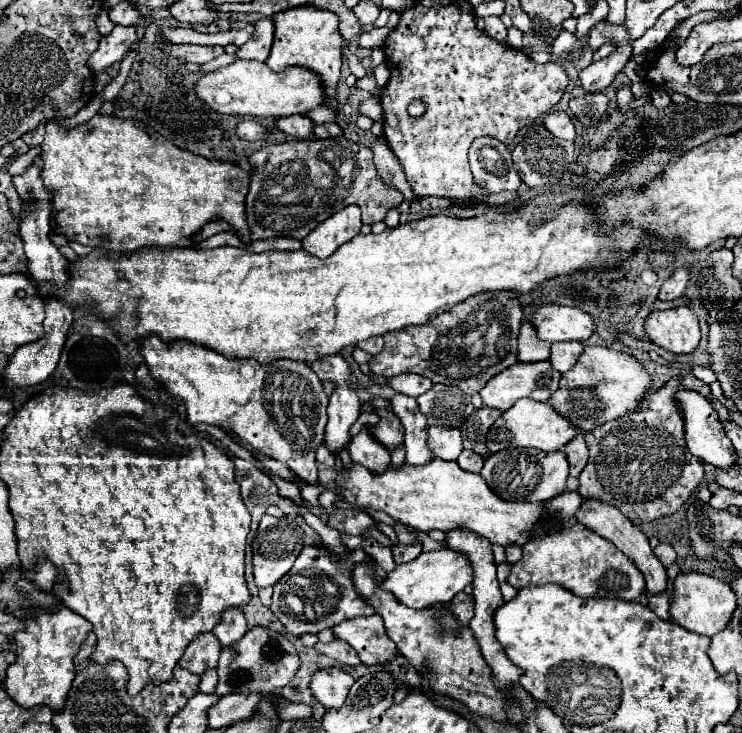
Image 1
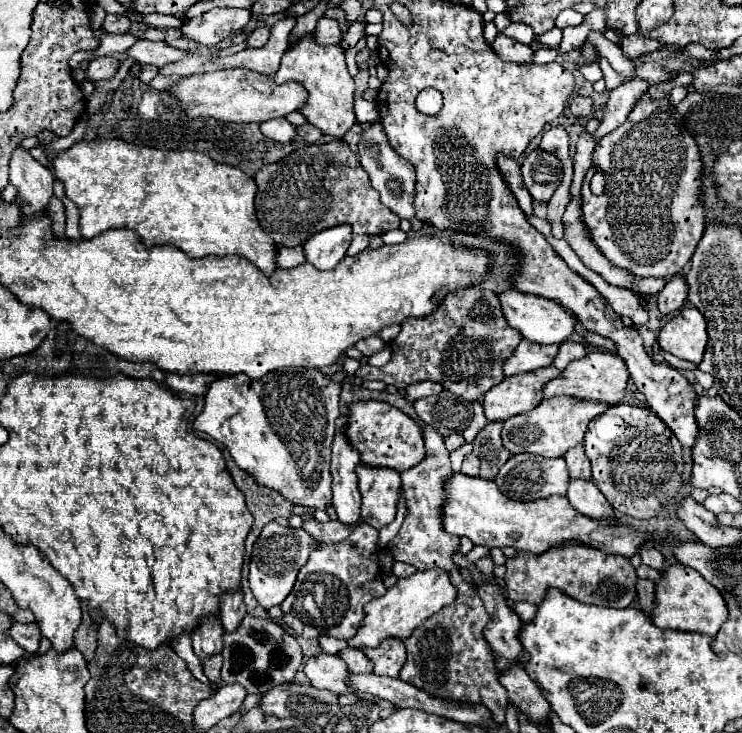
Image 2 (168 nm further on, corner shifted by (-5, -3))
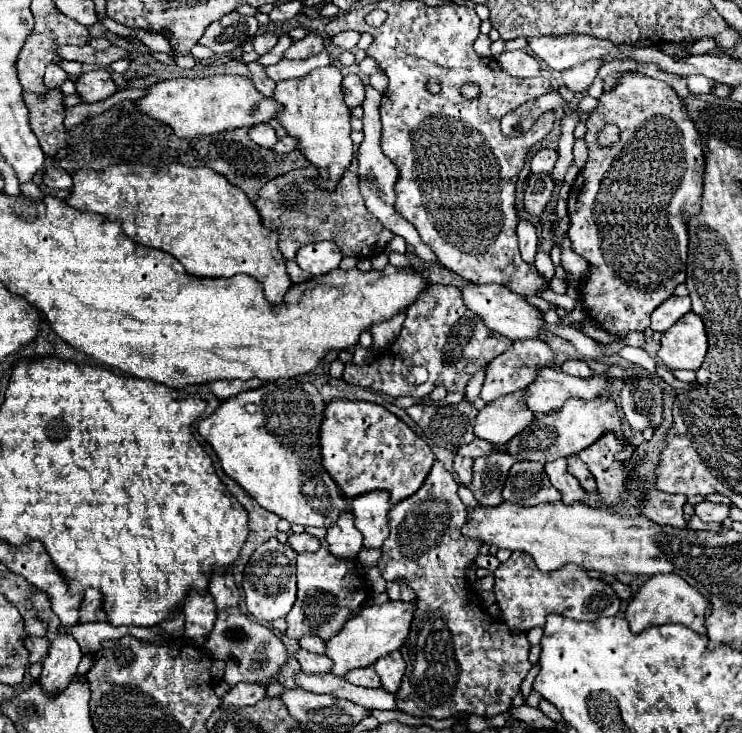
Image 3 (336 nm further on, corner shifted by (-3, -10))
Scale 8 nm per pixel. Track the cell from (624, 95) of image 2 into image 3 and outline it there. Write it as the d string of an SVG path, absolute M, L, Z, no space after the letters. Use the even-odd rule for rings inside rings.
M577 138L573 144L573 156L575 156L575 166L583 168L587 162L587 146L585 146L585 138Z

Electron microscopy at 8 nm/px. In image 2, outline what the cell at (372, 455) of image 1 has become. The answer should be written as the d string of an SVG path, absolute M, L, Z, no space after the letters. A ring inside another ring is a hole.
M357 467L359 491L363 497L361 519L373 529L381 529L395 519L401 477L395 471L375 471L375 467Z

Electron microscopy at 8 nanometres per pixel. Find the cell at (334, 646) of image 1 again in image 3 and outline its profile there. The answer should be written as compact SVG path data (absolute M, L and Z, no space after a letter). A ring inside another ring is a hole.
M371 666L365 668L357 668L357 670L349 670L349 674L345 674L345 680L357 684L357 686L365 686L365 688L379 688L379 676L375 674L375 670Z

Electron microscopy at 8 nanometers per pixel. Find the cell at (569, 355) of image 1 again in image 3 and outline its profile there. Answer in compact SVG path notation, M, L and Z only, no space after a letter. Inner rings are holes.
M565 360L565 362L561 364L561 370L563 370L565 374L583 376L583 378L587 378L587 376L593 374L593 370L591 370L591 368L587 366L587 362L583 362L583 360Z

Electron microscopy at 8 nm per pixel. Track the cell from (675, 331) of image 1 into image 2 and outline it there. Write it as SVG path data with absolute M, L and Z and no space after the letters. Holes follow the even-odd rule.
M683 307L659 331L657 343L671 355L697 365L703 359L703 351L707 345L707 329L703 315L695 307Z

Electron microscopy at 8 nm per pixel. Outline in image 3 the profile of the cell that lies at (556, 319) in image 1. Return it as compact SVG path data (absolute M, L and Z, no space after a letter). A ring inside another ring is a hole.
M467 284L463 290L463 300L467 304L469 310L473 310L475 314L479 314L485 324L503 334L505 338L509 340L523 340L523 338L539 338L541 334L541 328L545 324L545 318L543 318L543 312L529 304L523 296L519 294L513 294L511 290L505 290L505 286L497 286L497 284Z

